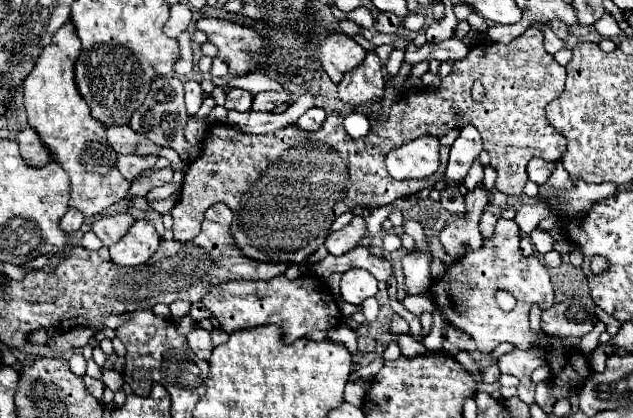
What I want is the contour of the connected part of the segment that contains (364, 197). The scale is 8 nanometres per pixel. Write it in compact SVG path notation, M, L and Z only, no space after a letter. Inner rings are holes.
M529 29L529 31L523 33L521 37L513 39L509 45L503 45L503 43L475 45L463 61L455 61L455 63L453 63L453 71L443 79L441 87L439 87L435 93L429 91L429 89L419 89L417 93L405 93L405 95L391 107L391 117L389 117L387 121L383 121L383 123L373 125L371 131L369 131L365 137L361 137L361 139L349 137L349 133L343 129L343 117L341 117L341 115L335 115L335 113L333 113L333 115L327 115L323 127L321 127L319 131L313 131L313 133L305 133L303 129L297 129L297 125L287 125L285 129L279 129L279 131L273 133L273 135L271 135L271 133L269 133L269 135L247 135L247 133L241 133L241 131L237 131L237 129L229 127L229 125L213 125L213 127L207 131L207 135L205 135L203 153L201 153L193 163L189 163L189 167L187 167L185 181L183 181L183 187L181 187L181 195L179 195L179 199L177 199L177 203L175 203L173 211L171 211L171 215L173 215L173 235L175 235L177 241L183 241L183 243L185 243L185 241L193 241L193 237L199 235L199 229L201 229L201 221L203 221L205 211L207 211L213 203L225 203L225 205L233 211L231 233L233 233L235 245L241 249L241 253L243 253L245 257L255 259L255 261L263 261L263 263L303 263L311 253L315 253L315 249L317 249L319 245L325 243L325 237L329 235L331 223L333 223L341 213L351 211L355 205L361 205L361 207L367 207L367 209L383 207L383 205L393 203L395 199L403 199L403 197L415 195L415 193L421 191L421 189L431 189L433 183L439 181L439 179L443 177L443 173L445 173L450 152L450 148L448 149L448 147L450 146L441 146L441 165L439 165L439 171L437 171L433 177L429 177L429 179L425 177L425 179L397 181L397 179L389 177L389 173L387 173L387 169L385 169L385 155L387 155L391 149L395 149L395 147L407 143L409 139L417 139L417 137L421 137L421 135L445 135L447 131L451 131L451 129L455 129L455 127L465 127L467 123L473 123L473 125L479 129L481 137L483 137L483 147L489 151L491 165L493 165L495 171L497 171L497 189L499 189L501 193L507 193L507 195L521 195L523 185L527 183L525 165L529 163L529 159L533 159L533 157L543 157L543 159L547 159L547 161L559 161L559 159L563 157L563 153L565 153L565 147L567 147L565 137L563 137L557 129L553 129L553 127L547 123L547 117L545 117L545 107L547 107L547 103L553 101L555 97L559 97L559 95L563 93L563 89L565 89L565 67L561 67L561 65L553 59L553 55L549 55L549 53L543 49L543 33L541 33L539 29ZM475 79L479 79L479 81L483 83L483 87L485 87L485 97L483 97L479 103L475 103L475 101L471 99L471 89L473 89L473 81L475 81Z

